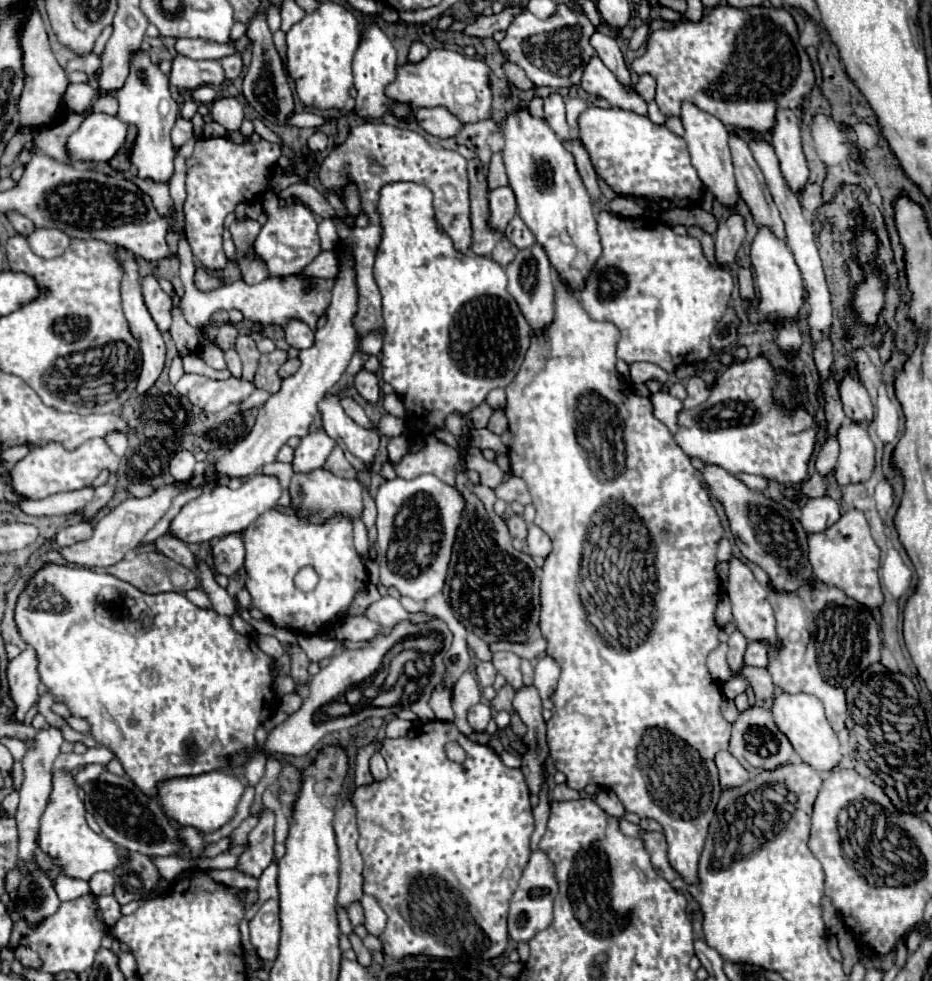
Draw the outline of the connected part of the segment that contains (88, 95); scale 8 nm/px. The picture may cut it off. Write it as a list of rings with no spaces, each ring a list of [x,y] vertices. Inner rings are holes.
[[[69,84],[67,86],[67,92],[63,94],[63,104],[67,108],[67,112],[83,112],[91,106],[93,102],[93,96],[101,96],[103,92],[97,90],[93,92],[93,88],[89,84]]]

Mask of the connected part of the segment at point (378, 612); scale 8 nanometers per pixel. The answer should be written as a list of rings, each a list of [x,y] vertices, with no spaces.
[[[383,596],[381,600],[373,602],[367,610],[365,610],[365,616],[373,622],[379,622],[383,626],[395,626],[395,624],[401,624],[403,620],[409,620],[413,624],[423,624],[427,620],[433,620],[435,616],[429,614],[429,612],[409,612],[403,608],[403,604],[393,598],[393,596]]]

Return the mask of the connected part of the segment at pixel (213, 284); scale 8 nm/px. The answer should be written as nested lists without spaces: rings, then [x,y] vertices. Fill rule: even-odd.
[[[197,266],[197,268],[195,268],[195,286],[197,286],[199,290],[213,290],[213,288],[217,288],[217,286],[221,286],[221,284],[223,284],[223,282],[221,282],[219,278],[209,276],[203,266]]]

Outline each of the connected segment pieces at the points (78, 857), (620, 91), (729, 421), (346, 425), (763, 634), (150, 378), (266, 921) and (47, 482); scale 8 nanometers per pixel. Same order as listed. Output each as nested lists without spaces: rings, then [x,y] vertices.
[[[69,770],[53,772],[53,790],[51,790],[47,808],[41,816],[39,848],[45,854],[49,854],[53,864],[57,864],[65,876],[79,878],[79,880],[89,880],[95,872],[101,872],[101,870],[111,872],[121,862],[121,856],[117,854],[117,846],[105,836],[95,834],[87,826],[83,802],[79,798],[79,786],[75,784],[75,776]]]
[[[593,56],[585,66],[581,86],[585,92],[609,100],[615,108],[647,116],[647,104],[643,102],[643,98],[639,100],[637,92],[629,92],[627,88],[623,88],[619,80],[613,76],[613,72],[599,60],[599,56]]]
[[[761,356],[731,364],[713,382],[707,402],[679,412],[679,428],[673,434],[675,444],[679,444],[689,458],[721,466],[731,474],[747,472],[785,486],[801,484],[807,478],[807,464],[813,454],[817,424],[803,408],[787,412],[773,402],[773,374],[775,372]]]
[[[337,394],[323,398],[319,402],[319,412],[323,412],[323,430],[343,448],[349,464],[359,472],[371,470],[379,448],[377,432],[357,426],[343,412]]]
[[[733,558],[729,562],[729,588],[727,588],[731,606],[733,606],[733,622],[739,628],[739,632],[743,632],[743,636],[747,640],[755,640],[761,644],[767,644],[769,648],[777,648],[779,646],[779,638],[777,638],[777,630],[775,630],[775,618],[773,618],[773,608],[769,604],[769,588],[761,586],[751,570],[739,562],[737,558]]]
[[[119,248],[119,258],[123,260],[123,268],[125,268],[125,278],[123,278],[123,310],[125,310],[125,316],[127,316],[127,322],[129,322],[129,328],[131,328],[131,334],[139,340],[141,344],[141,354],[143,354],[143,370],[139,374],[139,382],[137,382],[137,396],[143,396],[143,392],[147,392],[155,380],[161,376],[163,372],[163,366],[165,366],[165,342],[163,342],[163,336],[157,328],[157,324],[153,322],[149,310],[145,308],[143,304],[143,298],[141,298],[141,280],[139,280],[139,272],[137,272],[137,262],[135,262],[135,256],[125,250],[125,248]]]
[[[267,900],[257,910],[253,920],[249,922],[251,944],[257,950],[259,958],[271,964],[277,958],[279,946],[279,902]]]
[[[91,438],[75,450],[67,450],[63,448],[63,444],[33,446],[29,454],[23,460],[19,460],[9,474],[11,474],[11,488],[21,498],[41,500],[57,492],[69,492],[69,490],[91,486],[91,482],[97,478],[97,474],[103,468],[109,468],[115,472],[119,468],[119,458],[109,450],[103,438]]]

